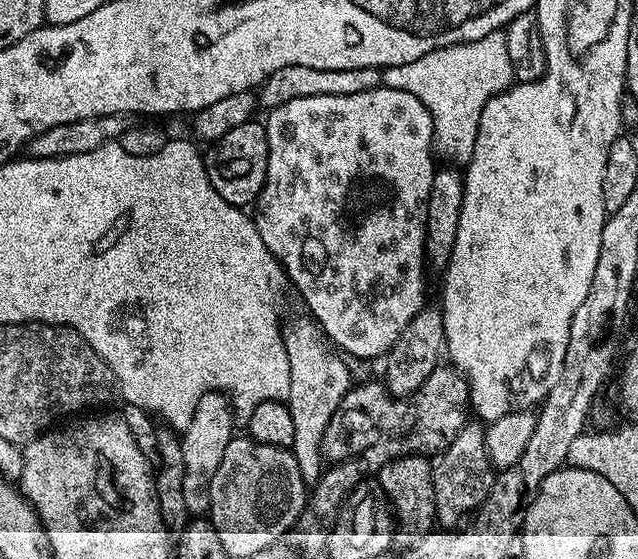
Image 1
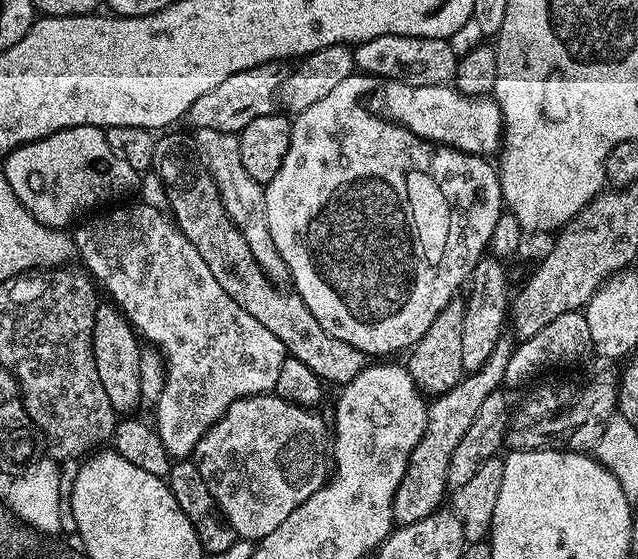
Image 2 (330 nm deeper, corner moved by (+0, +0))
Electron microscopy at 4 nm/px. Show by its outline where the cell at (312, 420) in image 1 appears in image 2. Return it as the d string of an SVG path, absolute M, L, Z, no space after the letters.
M205 128L195 129L194 135L194 147L210 170L214 186L218 186L222 206L226 206L226 214L234 222L234 226L242 230L242 238L246 238L246 246L250 246L250 254L254 254L254 262L258 262L258 266L273 285L287 285L290 280L288 267L286 262L282 262L282 254L278 254L278 246L274 246L274 238L270 235L270 222L266 222L264 185L254 182L254 178L250 178L250 174L242 166L242 154L238 151L239 135L235 132Z

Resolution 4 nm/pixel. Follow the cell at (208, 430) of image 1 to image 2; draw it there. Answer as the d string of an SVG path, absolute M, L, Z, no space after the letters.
M143 202L128 204L113 212L101 211L96 214L101 216L85 219L79 225L81 228L74 232L74 252L78 260L80 256L79 263L93 281L112 295L109 296L111 301L127 316L139 335L161 348L156 350L166 357L162 364L160 394L154 400L154 427L162 438L162 446L166 446L173 458L188 458L195 453L206 430L210 430L234 402L247 396L275 393L286 353L282 342L278 342L258 318L246 314L246 310L218 286L214 274L210 274L206 262L202 262L202 254L190 246L171 215L160 211L164 210Z

